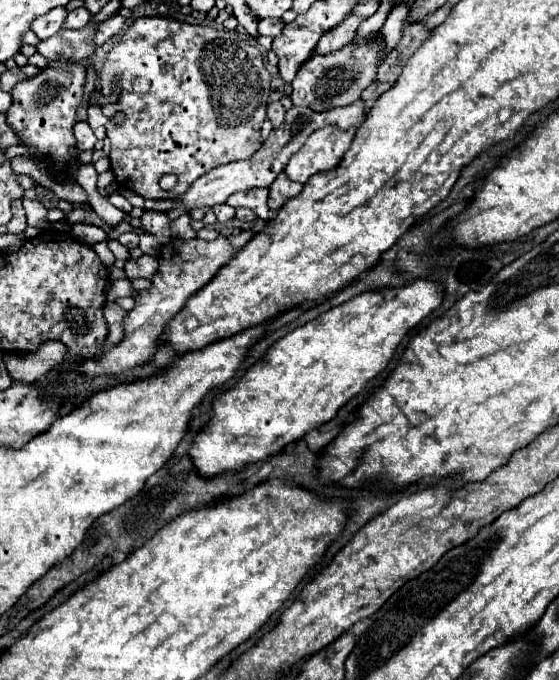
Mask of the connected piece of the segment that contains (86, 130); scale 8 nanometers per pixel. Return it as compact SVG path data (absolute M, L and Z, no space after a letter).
M86 121L76 123L74 127L74 135L76 135L76 145L80 151L92 151L94 143L96 143L96 135L92 133L90 125Z

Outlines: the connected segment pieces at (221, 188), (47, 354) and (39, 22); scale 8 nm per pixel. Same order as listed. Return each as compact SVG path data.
M360 99L348 107L340 107L340 109L328 109L322 113L316 113L312 109L306 107L292 107L290 111L286 111L286 119L278 129L272 129L270 137L262 143L262 147L247 160L234 161L224 165L224 167L216 167L212 171L208 171L208 175L202 175L196 183L192 183L192 187L188 189L188 195L184 195L184 199L174 199L176 203L170 205L166 203L156 203L152 205L154 211L162 211L168 213L174 207L186 207L188 211L194 207L202 207L202 205L218 205L218 203L226 203L226 199L236 193L236 191L246 191L252 187L270 187L272 181L278 177L280 171L284 171L284 167L288 165L288 159L306 143L306 139L318 129L318 127L326 127L326 125L338 125L342 129L348 129L352 125L358 125L360 117L364 115L364 107L366 103Z
M46 341L34 353L6 353L4 363L12 379L32 383L62 363L64 355L68 355L66 345L58 341Z
M56 7L56 9L48 11L46 15L38 17L32 23L32 31L38 35L38 39L48 39L48 37L56 35L62 29L62 25L66 21L66 15L68 15L66 7Z

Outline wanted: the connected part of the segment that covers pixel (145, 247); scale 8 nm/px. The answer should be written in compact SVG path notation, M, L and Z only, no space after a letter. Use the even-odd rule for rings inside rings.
M148 231L140 233L140 245L138 247L140 247L142 253L150 253L150 255L158 255L160 253L158 239L152 233L148 233Z

